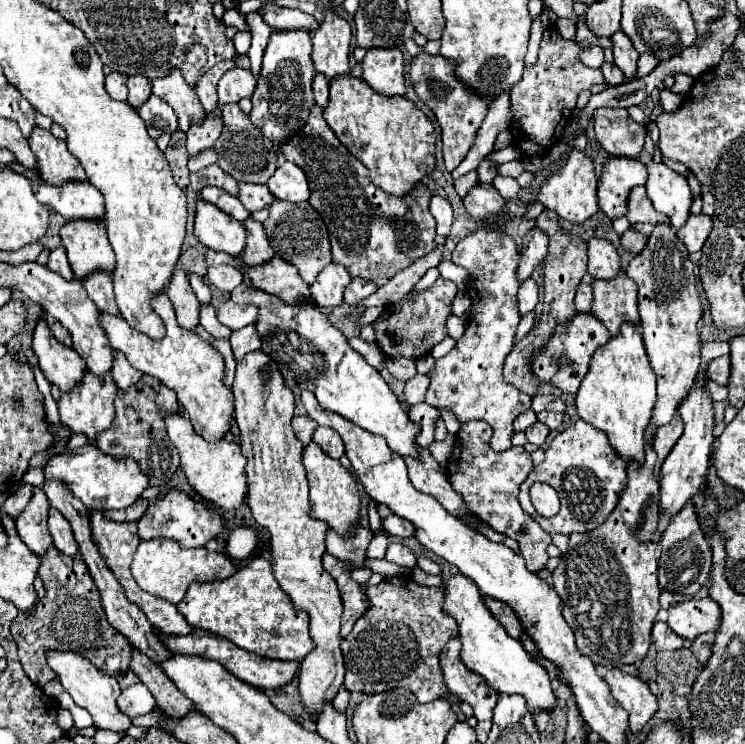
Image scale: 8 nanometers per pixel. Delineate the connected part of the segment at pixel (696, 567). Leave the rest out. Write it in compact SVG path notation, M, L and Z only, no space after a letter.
M689 500L683 510L671 518L667 530L661 534L661 558L659 558L659 586L675 592L693 596L699 588L705 586L711 572L711 548L707 544L705 532L701 528L693 500Z

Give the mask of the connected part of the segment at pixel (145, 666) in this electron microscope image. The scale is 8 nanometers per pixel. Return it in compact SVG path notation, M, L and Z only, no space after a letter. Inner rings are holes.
M133 652L131 670L149 688L149 692L157 700L157 706L167 716L183 718L195 710L195 704L171 682L171 678L157 664L151 664L147 656L139 656L139 652Z

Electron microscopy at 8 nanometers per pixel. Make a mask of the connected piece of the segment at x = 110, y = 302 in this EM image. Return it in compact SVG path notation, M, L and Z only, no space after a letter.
M91 274L87 282L83 282L89 298L95 302L95 306L105 312L119 316L119 310L115 308L115 296L113 296L113 284L111 284L111 274Z

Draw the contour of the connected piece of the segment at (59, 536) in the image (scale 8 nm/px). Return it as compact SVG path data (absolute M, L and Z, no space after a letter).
M51 508L51 512L49 512L49 532L51 532L53 544L59 552L63 552L65 556L77 554L77 542L73 538L71 526L67 524L67 520L63 520L63 516L59 516L59 512L55 512L55 508Z

